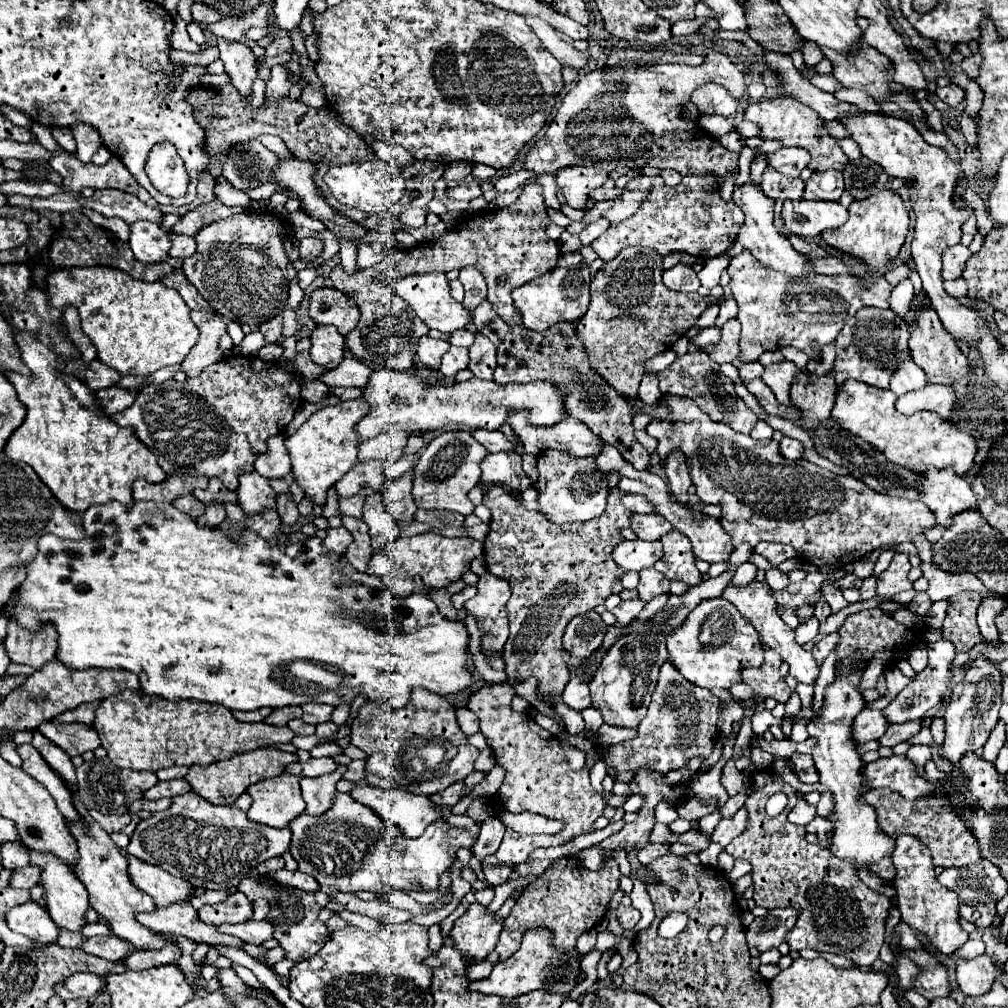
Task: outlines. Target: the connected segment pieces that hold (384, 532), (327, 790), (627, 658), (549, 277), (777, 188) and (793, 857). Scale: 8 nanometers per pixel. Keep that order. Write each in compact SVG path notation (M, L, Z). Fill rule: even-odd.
M381 492L367 496L365 508L363 508L363 522L369 526L373 552L383 550L387 544L391 544L391 540L397 540L399 536L397 524L389 518L389 514L381 504Z
M337 766L331 774L323 774L323 776L315 778L301 778L302 797L307 802L305 814L321 816L327 808L331 808L333 794L335 794L335 784L337 784L337 780L341 780L345 770L347 770L345 766Z
M741 544L731 553L727 561L727 572L723 572L717 578L703 580L697 588L689 588L681 596L669 596L667 606L663 610L659 610L655 614L655 618L651 618L651 620L657 620L657 622L649 622L647 624L649 632L635 632L635 634L623 636L623 638L619 638L615 642L613 648L607 650L601 666L597 668L593 680L589 682L589 688L591 688L591 706L595 710L599 710L601 716L607 716L609 724L625 726L625 728L637 728L639 726L639 722L647 714L647 706L651 702L651 694L655 692L659 670L661 670L661 662L667 660L665 638L669 636L669 632L673 632L673 628L679 628L683 624L685 616L689 616L689 612L697 604L701 604L701 600L719 598L721 592L725 590L725 584L729 584L731 576L734 576L737 567L747 562L753 553L754 550L749 544Z
M579 266L577 270L553 268L545 272L545 276L539 276L537 280L515 288L511 296L521 316L523 328L533 332L543 332L559 322L575 324L577 320L581 320L581 316L587 312L587 306L589 306L589 282L591 282L591 276L587 266Z
M771 166L765 168L763 172L763 184L761 190L765 192L765 196L775 200L775 226L783 226L781 220L781 208L785 200L801 200L803 198L803 190L805 184L801 178L787 178L779 172L775 172Z
M775 776L775 782L767 782L759 792L747 798L745 808L749 812L749 828L725 850L737 860L749 860L753 864L753 900L757 906L793 906L801 910L795 928L787 936L791 950L813 948L819 952L833 952L853 960L859 968L869 968L879 958L883 946L891 898L863 884L851 864L837 860L827 848L821 848L819 844L811 846L805 840L805 826L795 826L787 820L795 800L795 790ZM777 792L783 792L789 802L783 814L769 818L765 814L765 798Z

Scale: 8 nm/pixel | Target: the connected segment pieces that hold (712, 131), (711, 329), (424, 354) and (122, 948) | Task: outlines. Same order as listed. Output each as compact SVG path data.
M701 114L698 118L698 126L713 137L721 137L735 130L727 118L718 115Z
M715 325L705 327L699 334L691 341L691 343L701 349L707 346L716 345L721 337L721 328Z
M423 336L419 340L419 362L421 366L429 368L429 370L439 370L441 366L441 358L443 354L449 350L449 344L445 340L435 340L435 338L429 338L429 336Z
M109 934L109 936L93 936L93 938L83 940L81 950L85 950L87 954L93 954L93 956L111 960L111 962L121 962L129 954L129 942L121 940L115 934Z

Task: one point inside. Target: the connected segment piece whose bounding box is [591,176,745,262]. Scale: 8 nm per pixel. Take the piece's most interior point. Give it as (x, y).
(688, 218)

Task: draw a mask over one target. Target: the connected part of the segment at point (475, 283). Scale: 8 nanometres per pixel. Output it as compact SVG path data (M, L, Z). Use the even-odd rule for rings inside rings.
M467 266L461 270L459 276L463 288L465 288L465 298L463 298L463 308L467 308L469 312L473 312L477 308L477 304L481 304L487 298L487 286L485 286L485 278L481 276L481 272L477 272L477 268Z

